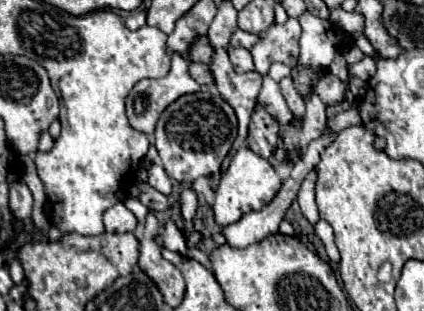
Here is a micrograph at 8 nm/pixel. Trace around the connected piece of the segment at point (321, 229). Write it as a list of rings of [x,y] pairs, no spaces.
[[[318,220],[318,222],[312,226],[312,230],[314,230],[314,234],[322,240],[324,248],[326,248],[326,252],[328,252],[328,258],[330,258],[332,262],[340,262],[340,254],[338,254],[336,244],[334,244],[332,226],[330,226],[328,222],[324,222],[324,220]]]

